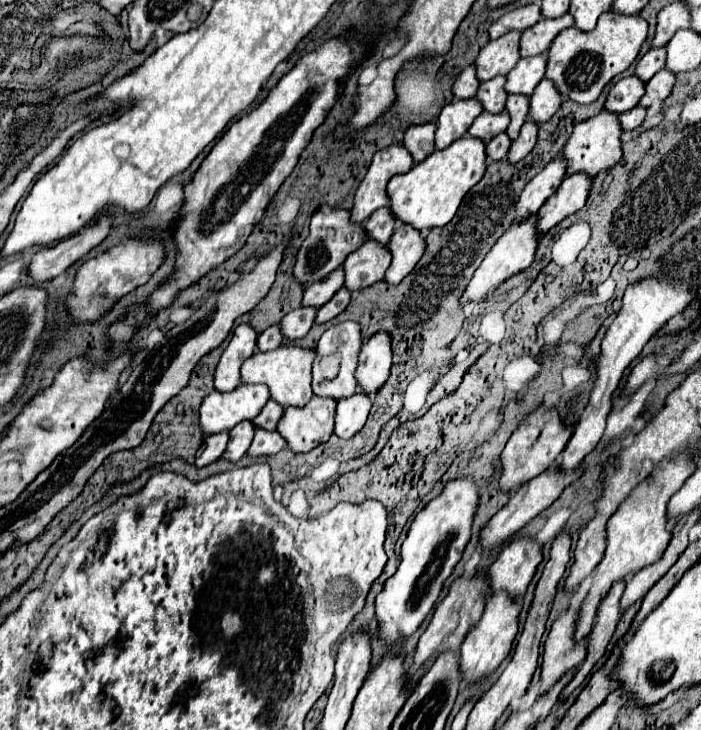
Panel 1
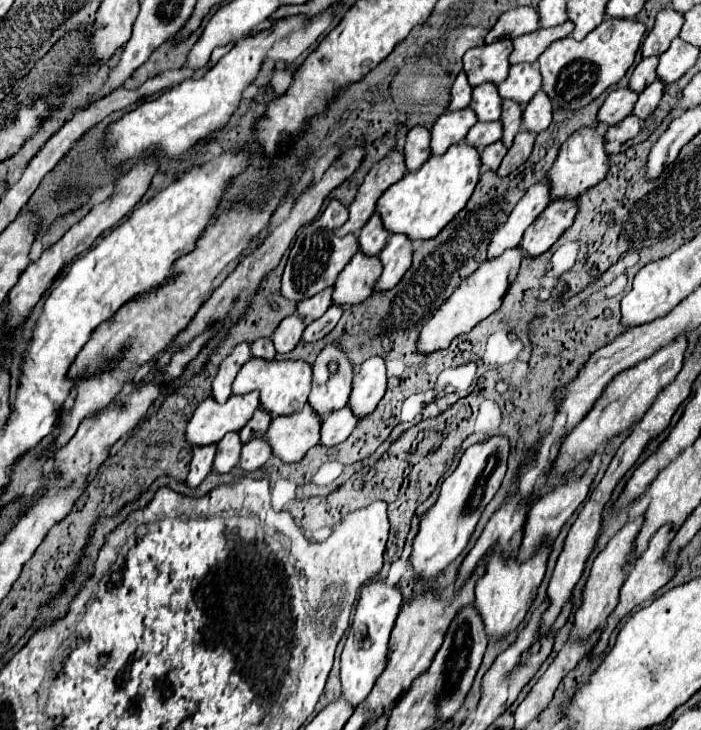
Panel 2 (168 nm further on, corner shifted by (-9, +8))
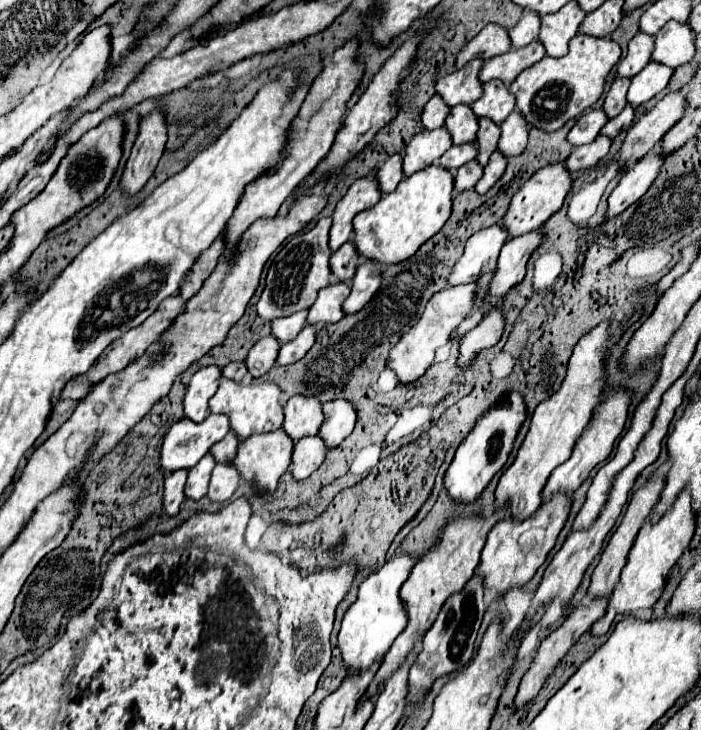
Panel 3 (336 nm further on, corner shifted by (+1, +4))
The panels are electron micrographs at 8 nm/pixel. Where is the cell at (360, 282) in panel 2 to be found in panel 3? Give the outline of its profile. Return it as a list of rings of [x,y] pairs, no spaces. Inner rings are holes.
[[[328,285],[324,287],[314,305],[308,311],[308,319],[306,325],[328,325],[328,323],[336,323],[344,317],[342,313],[342,301],[350,295],[350,287],[348,285]]]

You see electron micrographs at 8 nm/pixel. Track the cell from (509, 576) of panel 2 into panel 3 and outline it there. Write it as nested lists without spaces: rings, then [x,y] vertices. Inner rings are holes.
[[[558,491],[550,497],[550,501],[540,505],[540,509],[524,521],[516,521],[510,515],[500,519],[488,533],[482,561],[478,565],[478,573],[484,575],[484,585],[494,587],[502,595],[512,587],[522,587],[524,583],[528,583],[534,577],[536,569],[546,561],[548,551],[554,547],[556,537],[570,515],[570,507],[572,497],[564,491]]]

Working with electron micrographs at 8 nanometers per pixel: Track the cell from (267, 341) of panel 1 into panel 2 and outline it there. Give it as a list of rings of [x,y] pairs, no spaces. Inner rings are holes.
[[[260,337],[252,343],[252,355],[254,357],[264,357],[264,359],[274,359],[276,357],[276,349],[274,349],[274,341],[272,337]]]

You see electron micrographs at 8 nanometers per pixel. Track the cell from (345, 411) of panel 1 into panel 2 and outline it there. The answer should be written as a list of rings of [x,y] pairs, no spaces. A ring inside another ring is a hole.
[[[346,405],[344,409],[338,409],[338,411],[332,411],[324,417],[324,423],[322,423],[322,437],[320,437],[320,443],[322,445],[338,445],[342,443],[358,425],[358,417],[352,413],[352,409]]]

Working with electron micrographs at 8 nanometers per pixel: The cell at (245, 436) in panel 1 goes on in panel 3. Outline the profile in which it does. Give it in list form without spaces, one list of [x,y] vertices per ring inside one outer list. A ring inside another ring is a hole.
[[[208,453],[206,457],[202,457],[202,461],[198,461],[198,465],[194,465],[194,469],[188,471],[188,479],[186,479],[186,487],[184,487],[186,499],[198,501],[206,495],[206,485],[210,481],[212,469],[214,469],[214,459]]]

